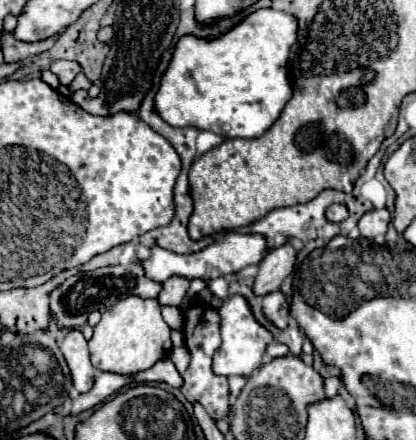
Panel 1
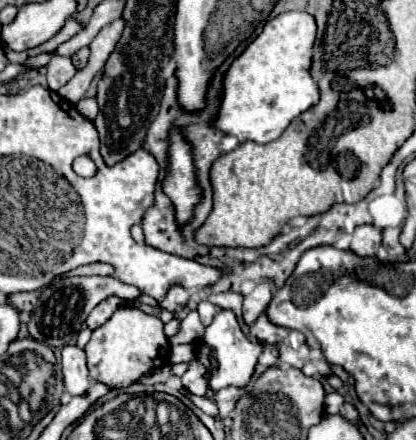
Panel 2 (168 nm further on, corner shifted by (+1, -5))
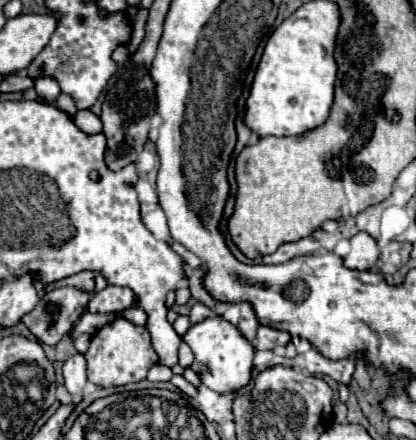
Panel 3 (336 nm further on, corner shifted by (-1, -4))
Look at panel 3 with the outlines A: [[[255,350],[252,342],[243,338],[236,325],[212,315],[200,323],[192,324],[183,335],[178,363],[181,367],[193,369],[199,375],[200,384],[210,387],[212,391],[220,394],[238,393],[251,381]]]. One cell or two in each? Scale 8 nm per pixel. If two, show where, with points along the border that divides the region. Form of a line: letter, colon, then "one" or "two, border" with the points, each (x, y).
A: two, border (182, 342), (185, 342), (193, 353), (193, 361), (190, 366)

